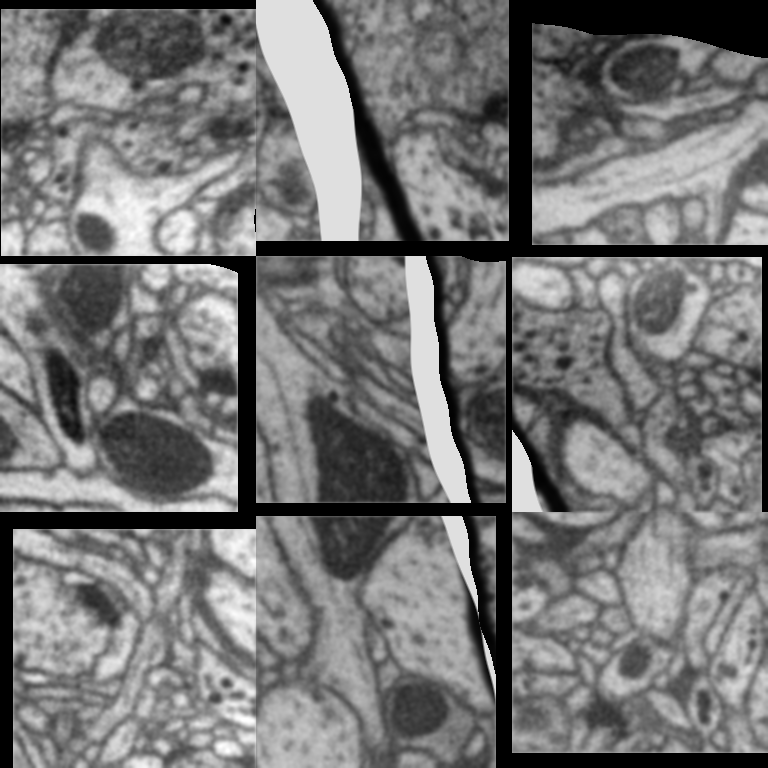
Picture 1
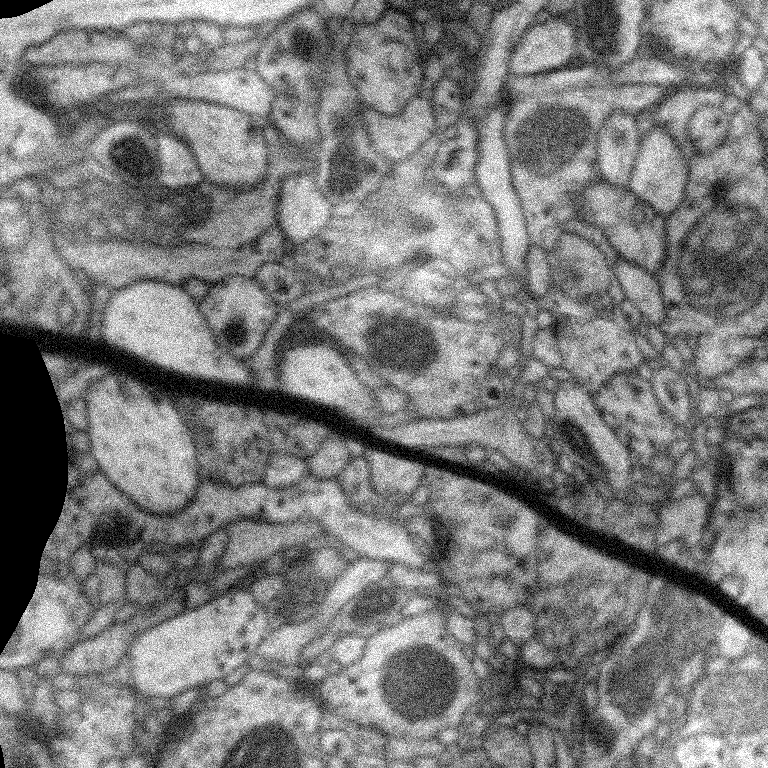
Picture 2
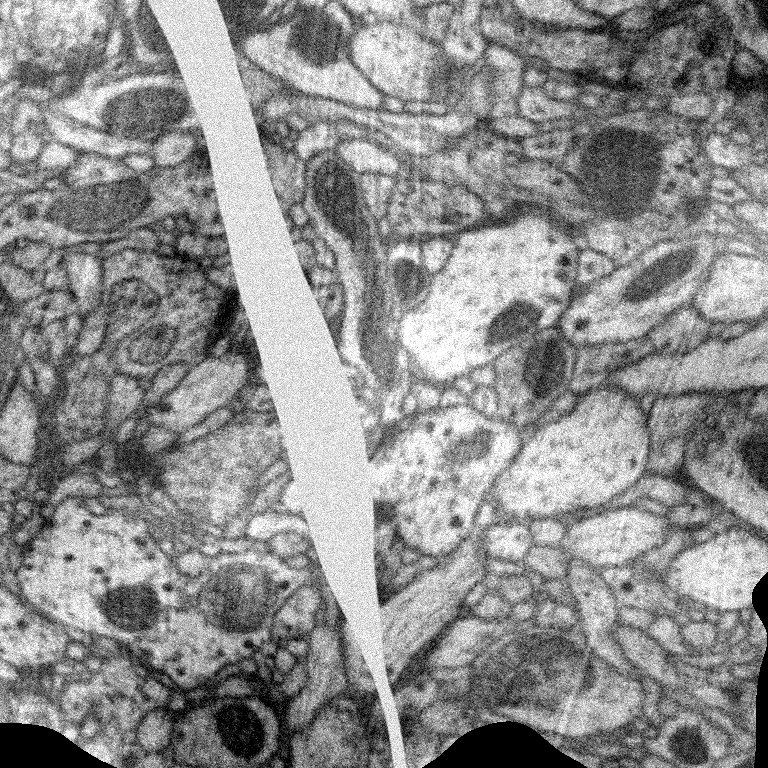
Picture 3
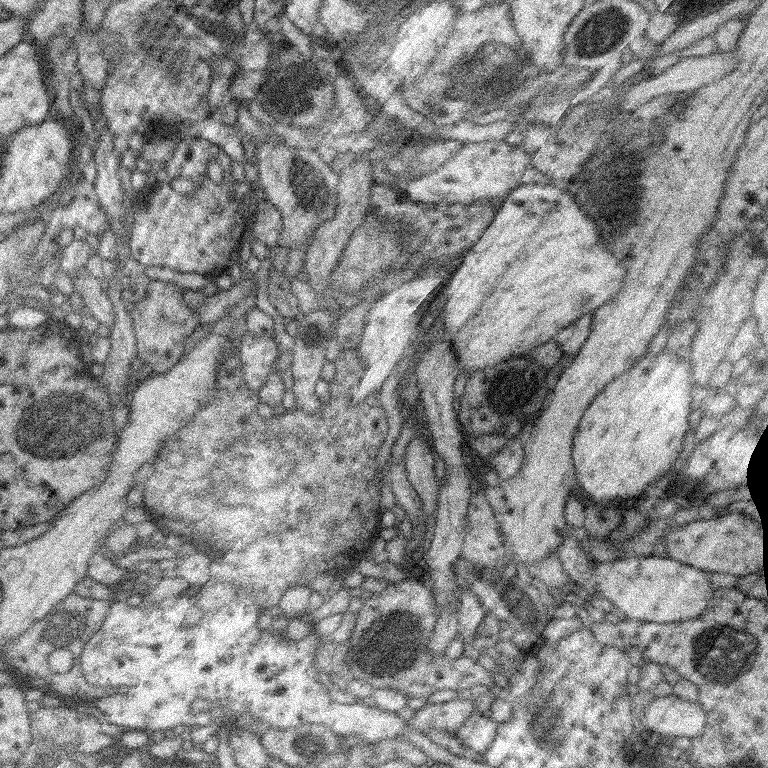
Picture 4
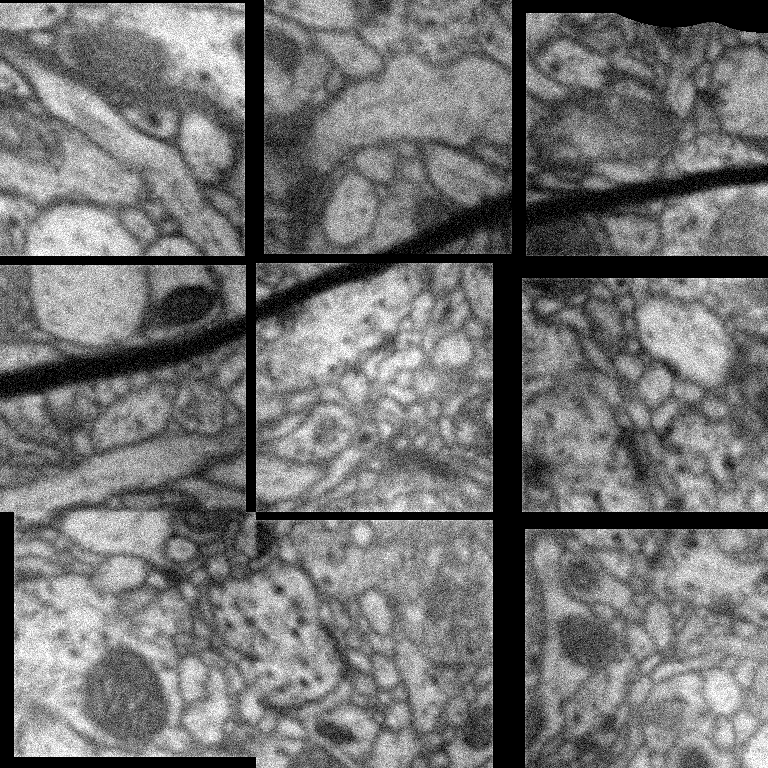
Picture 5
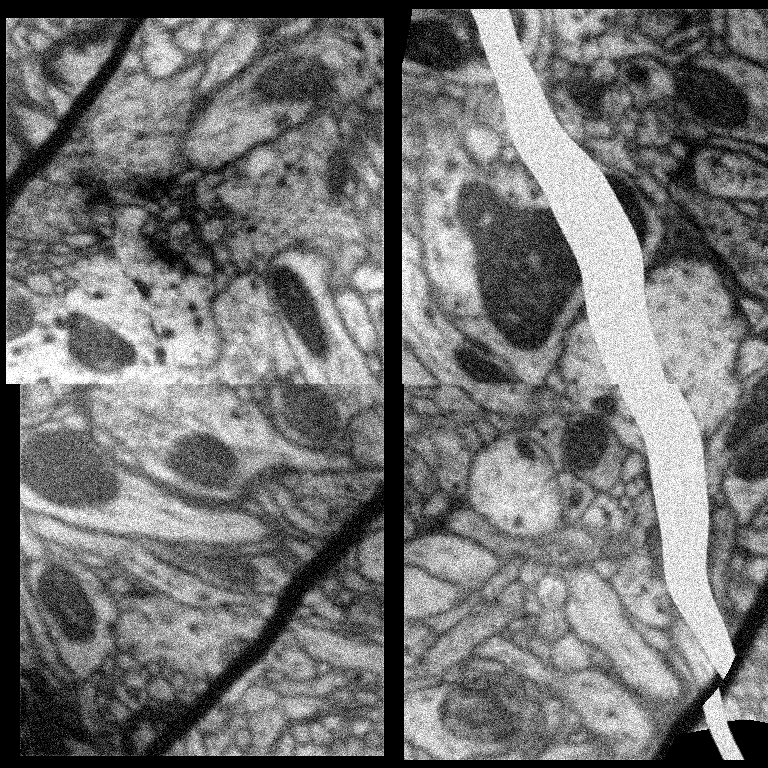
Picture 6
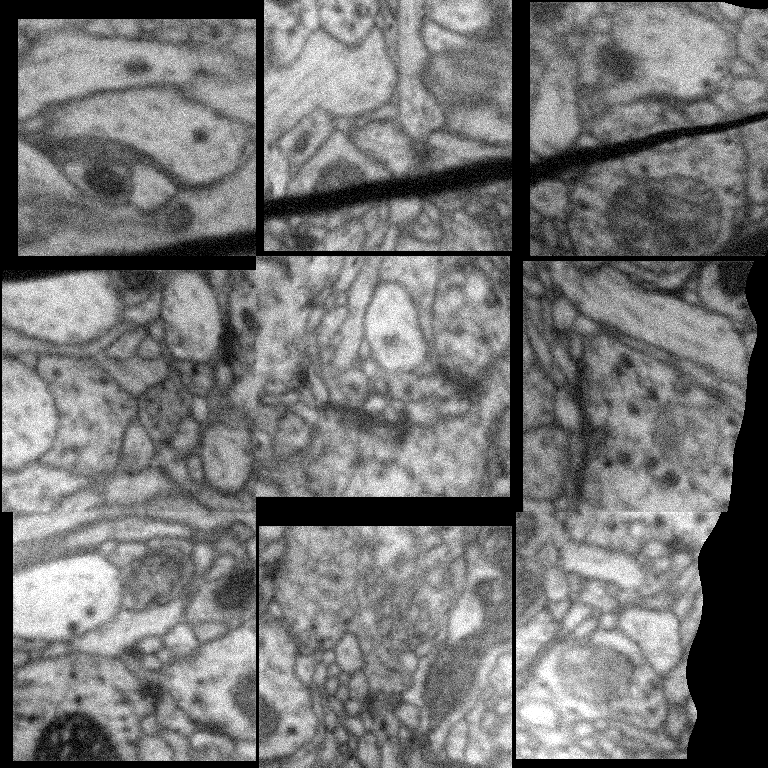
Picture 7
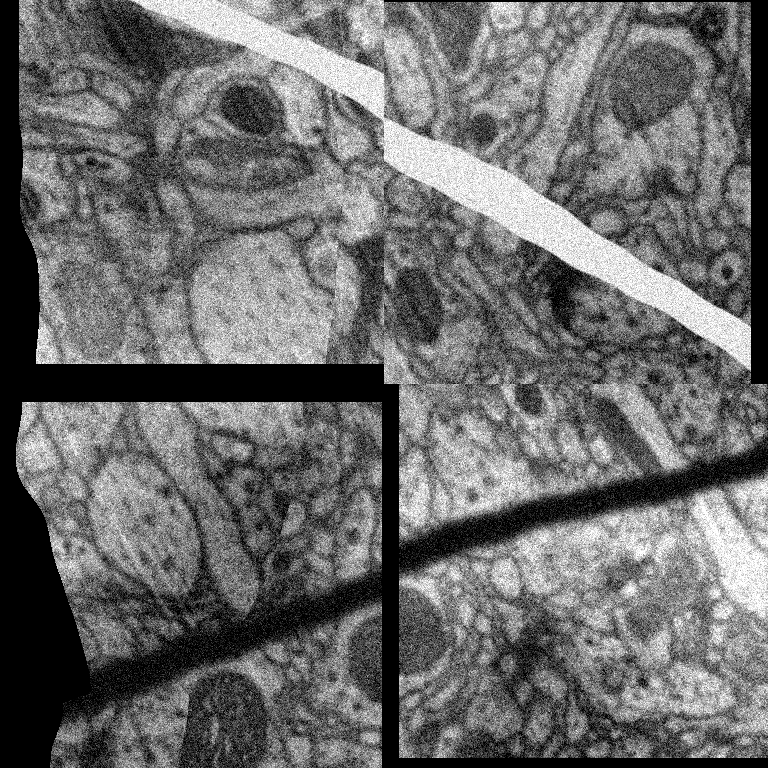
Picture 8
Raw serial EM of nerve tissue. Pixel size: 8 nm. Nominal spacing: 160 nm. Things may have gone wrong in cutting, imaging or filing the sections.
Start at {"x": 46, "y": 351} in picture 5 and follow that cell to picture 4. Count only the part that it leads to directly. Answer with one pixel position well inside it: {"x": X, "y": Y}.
{"x": 632, "y": 433}

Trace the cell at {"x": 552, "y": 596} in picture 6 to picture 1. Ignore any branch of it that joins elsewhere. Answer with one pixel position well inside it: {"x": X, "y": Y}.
{"x": 602, "y": 585}

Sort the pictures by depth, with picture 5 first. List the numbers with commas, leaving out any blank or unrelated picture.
5, 7, 2, 8, 4, 1, 6, 3

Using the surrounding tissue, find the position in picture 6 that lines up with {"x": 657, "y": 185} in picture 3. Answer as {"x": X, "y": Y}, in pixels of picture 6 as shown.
{"x": 491, "y": 292}

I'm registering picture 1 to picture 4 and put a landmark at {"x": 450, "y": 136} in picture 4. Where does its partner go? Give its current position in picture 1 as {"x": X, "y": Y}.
{"x": 2, "y": 493}

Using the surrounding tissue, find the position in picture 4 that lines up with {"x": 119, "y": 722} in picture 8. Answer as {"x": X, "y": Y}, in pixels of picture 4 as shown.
{"x": 635, "y": 698}

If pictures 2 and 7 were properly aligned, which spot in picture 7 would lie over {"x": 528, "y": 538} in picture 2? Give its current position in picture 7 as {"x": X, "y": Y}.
{"x": 349, "y": 574}

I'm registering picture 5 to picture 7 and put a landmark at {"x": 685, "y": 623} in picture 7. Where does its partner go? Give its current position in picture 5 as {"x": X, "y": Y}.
{"x": 739, "y": 674}

